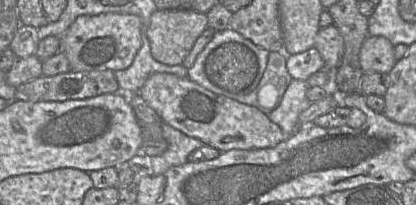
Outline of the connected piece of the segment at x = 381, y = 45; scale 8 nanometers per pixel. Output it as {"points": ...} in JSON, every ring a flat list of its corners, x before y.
{"points":[[369,35,363,42,359,61,364,73,386,73,394,67,394,45,383,36]]}

